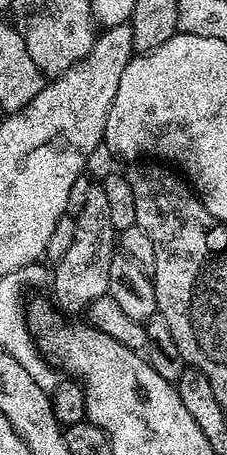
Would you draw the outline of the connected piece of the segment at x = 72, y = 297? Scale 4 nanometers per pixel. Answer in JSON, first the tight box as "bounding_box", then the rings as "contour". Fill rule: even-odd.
{"bounding_box":[51,184,117,315],"contour":[[[92,184],[89,188],[85,208],[80,214],[74,215],[75,239],[73,248],[65,252],[54,263],[51,286],[55,289],[54,305],[60,315],[86,315],[87,309],[97,299],[105,296],[109,288],[109,264],[113,264],[117,253],[117,231],[113,228],[113,219],[109,217],[109,203],[102,185]],[[55,274],[55,279],[54,278]]]}

